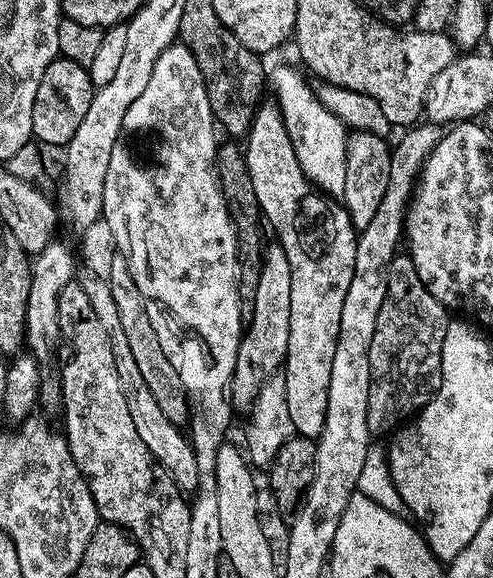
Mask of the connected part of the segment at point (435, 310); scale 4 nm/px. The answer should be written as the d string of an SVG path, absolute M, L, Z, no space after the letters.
M397 253L390 261L386 301L382 301L382 309L378 309L378 325L374 325L374 341L370 341L370 401L366 405L366 421L373 436L395 432L438 393L442 381L442 341L449 322L449 308L442 306L434 293L426 289L422 277L418 277L418 269L414 269L412 256Z

